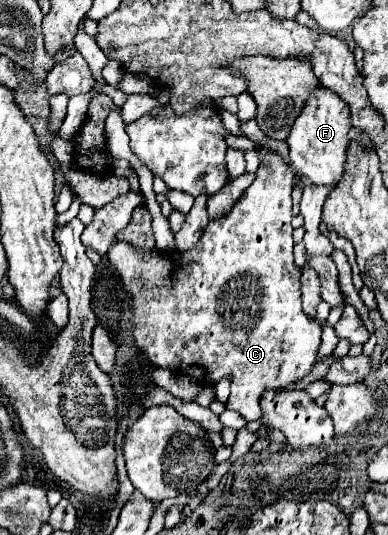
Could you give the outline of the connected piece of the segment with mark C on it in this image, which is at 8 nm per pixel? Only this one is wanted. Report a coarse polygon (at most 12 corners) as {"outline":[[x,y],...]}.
{"outline":[[293,168],[187,252],[115,242],[137,346],[259,420],[317,364]]}

